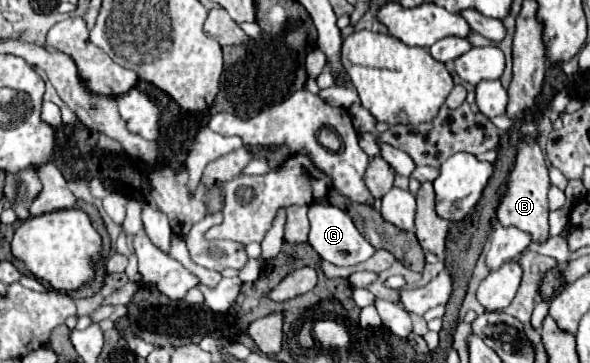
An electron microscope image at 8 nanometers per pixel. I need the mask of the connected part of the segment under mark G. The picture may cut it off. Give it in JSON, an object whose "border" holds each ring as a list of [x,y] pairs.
{"border":[[[314,203],[308,211],[308,219],[310,219],[310,245],[314,247],[314,251],[330,261],[332,265],[340,265],[340,267],[350,267],[350,265],[358,265],[366,259],[370,259],[374,255],[374,247],[360,235],[360,231],[354,227],[350,215],[334,205],[320,205],[320,203]]]}

